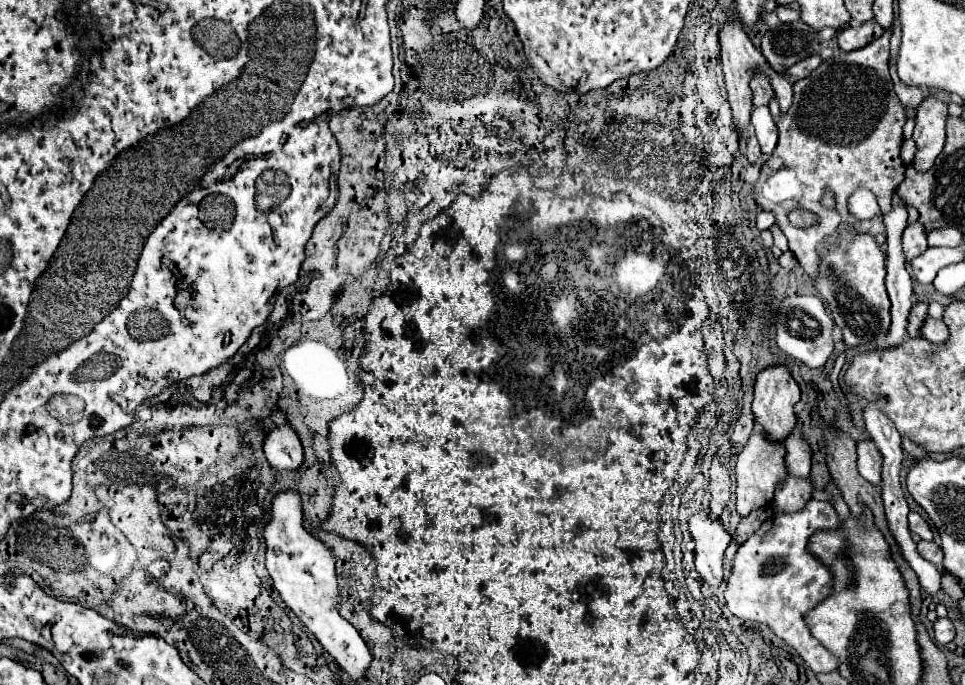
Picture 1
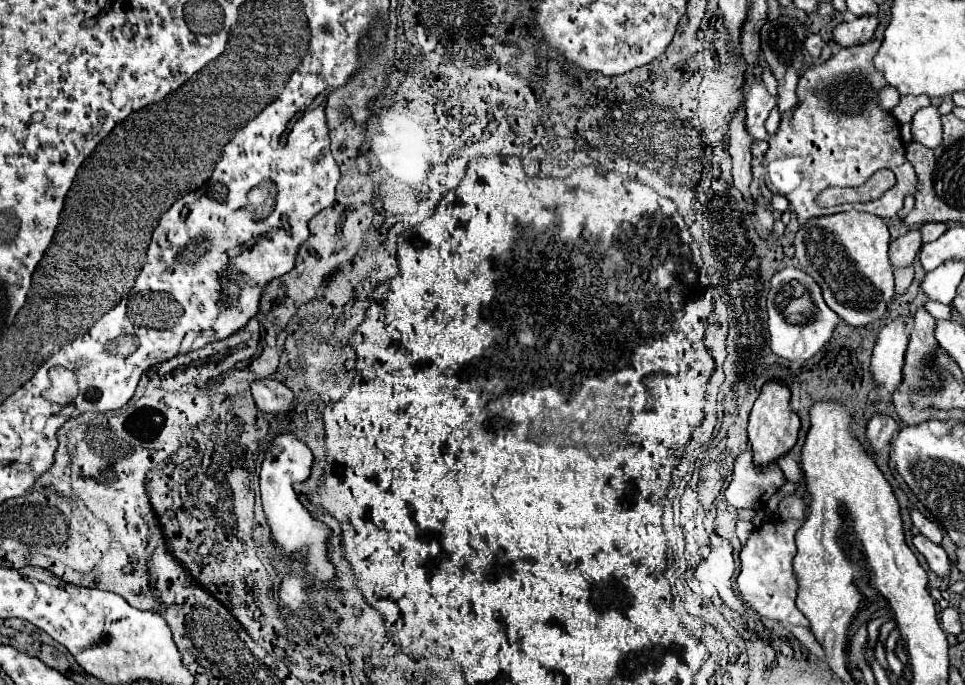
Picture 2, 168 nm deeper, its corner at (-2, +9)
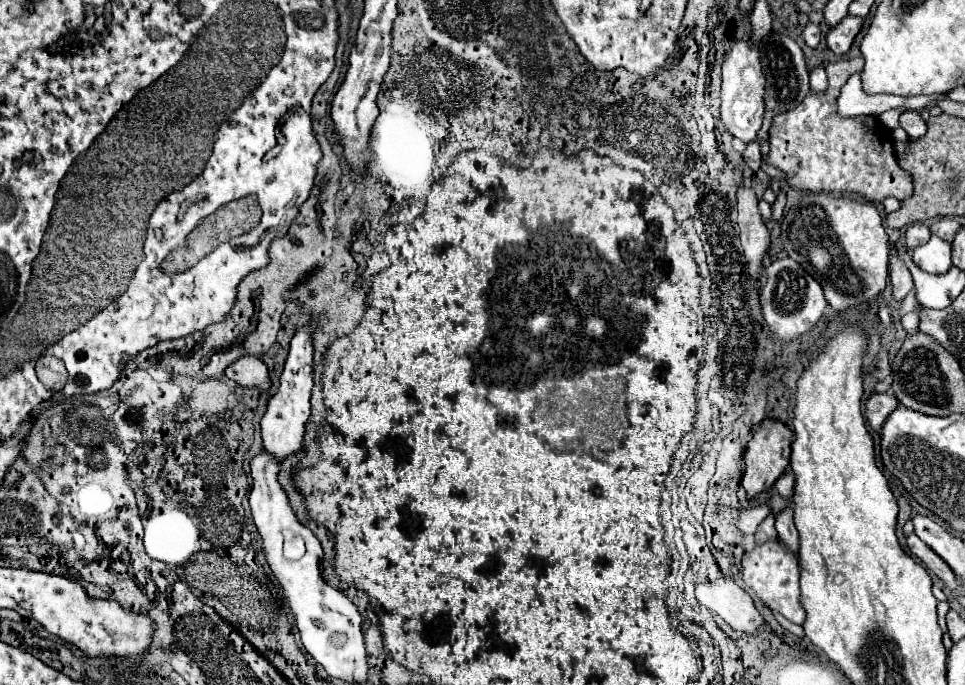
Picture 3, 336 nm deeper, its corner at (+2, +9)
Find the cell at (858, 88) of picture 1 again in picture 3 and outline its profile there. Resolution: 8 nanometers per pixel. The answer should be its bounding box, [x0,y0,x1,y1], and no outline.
[768,56,914,204]

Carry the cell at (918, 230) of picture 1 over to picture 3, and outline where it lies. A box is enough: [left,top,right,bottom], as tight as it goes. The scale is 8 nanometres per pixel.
[888,248,914,300]

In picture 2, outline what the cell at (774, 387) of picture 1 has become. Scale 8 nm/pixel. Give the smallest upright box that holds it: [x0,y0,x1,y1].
[748,382,800,468]

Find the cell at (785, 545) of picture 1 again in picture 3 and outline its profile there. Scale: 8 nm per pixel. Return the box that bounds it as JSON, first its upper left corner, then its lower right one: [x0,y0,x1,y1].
[742,538,804,624]

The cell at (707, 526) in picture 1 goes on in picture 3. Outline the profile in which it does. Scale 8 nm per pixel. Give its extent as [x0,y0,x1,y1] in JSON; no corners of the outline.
[696,576,762,634]

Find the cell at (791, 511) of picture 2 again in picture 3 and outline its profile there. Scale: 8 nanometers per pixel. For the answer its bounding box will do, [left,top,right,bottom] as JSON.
[776,508,798,550]

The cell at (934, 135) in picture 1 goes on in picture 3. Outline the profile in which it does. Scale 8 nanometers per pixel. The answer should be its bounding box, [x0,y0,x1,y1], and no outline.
[900,112,928,140]

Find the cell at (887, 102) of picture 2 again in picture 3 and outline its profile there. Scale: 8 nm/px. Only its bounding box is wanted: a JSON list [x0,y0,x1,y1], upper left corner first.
[838,74,938,116]

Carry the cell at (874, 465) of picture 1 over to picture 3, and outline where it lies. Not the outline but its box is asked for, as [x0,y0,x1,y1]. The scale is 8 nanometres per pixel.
[866,394,898,432]

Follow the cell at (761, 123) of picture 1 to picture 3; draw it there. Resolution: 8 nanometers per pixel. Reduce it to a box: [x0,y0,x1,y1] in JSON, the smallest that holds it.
[720,40,764,142]

